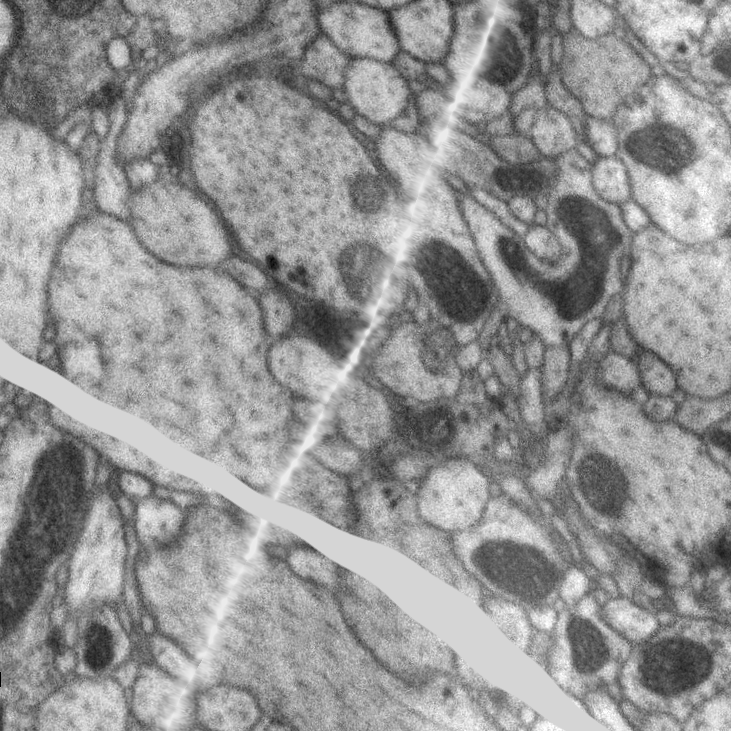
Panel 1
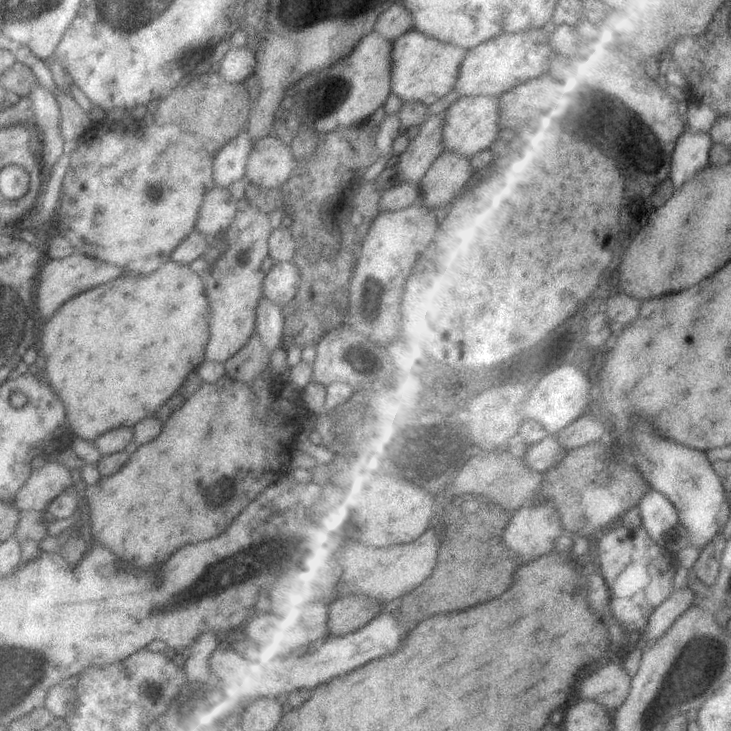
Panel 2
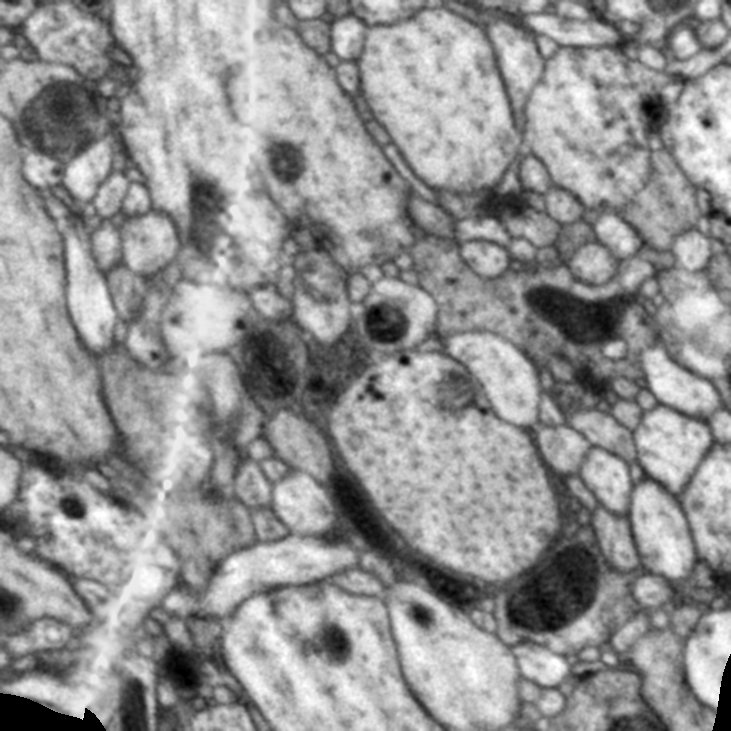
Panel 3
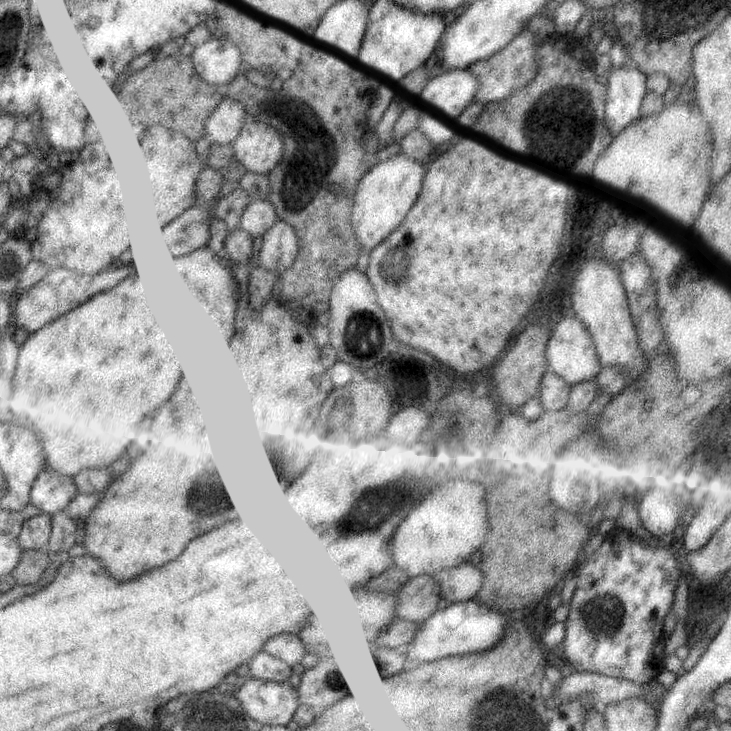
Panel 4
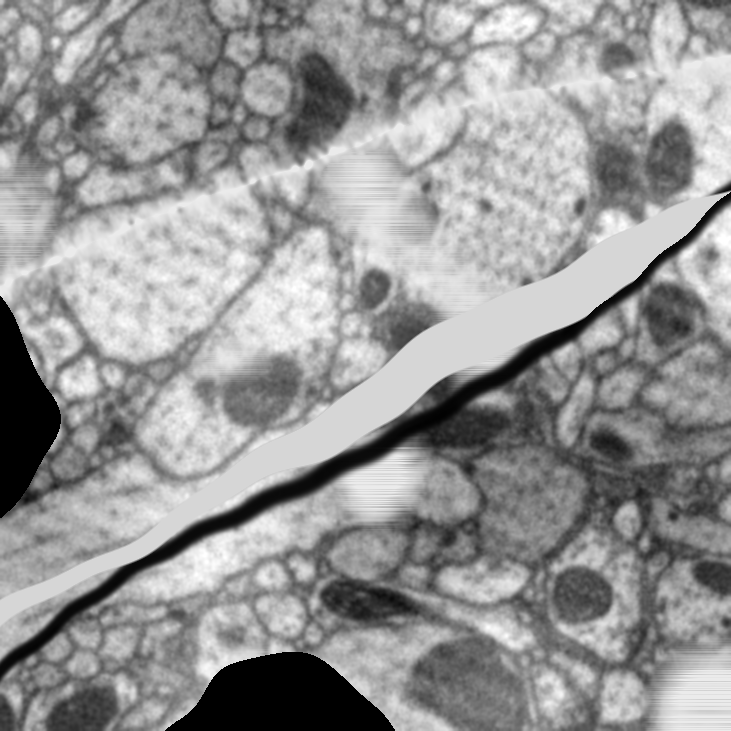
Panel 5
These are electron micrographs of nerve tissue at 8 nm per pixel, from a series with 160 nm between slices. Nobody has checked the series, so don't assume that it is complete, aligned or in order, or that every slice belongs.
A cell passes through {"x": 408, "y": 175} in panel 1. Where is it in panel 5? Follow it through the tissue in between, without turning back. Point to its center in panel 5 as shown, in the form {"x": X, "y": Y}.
{"x": 485, "y": 70}

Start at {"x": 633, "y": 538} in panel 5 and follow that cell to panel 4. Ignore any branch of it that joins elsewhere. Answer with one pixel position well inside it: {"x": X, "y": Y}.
{"x": 660, "y": 512}

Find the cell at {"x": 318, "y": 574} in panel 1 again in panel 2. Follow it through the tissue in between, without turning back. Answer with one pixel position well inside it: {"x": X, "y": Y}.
{"x": 531, "y": 531}

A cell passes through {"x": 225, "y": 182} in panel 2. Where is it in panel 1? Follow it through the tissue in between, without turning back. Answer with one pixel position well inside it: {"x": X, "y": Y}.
{"x": 601, "y": 134}

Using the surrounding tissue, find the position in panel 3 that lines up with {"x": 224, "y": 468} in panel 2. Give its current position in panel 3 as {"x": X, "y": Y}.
{"x": 300, "y": 158}

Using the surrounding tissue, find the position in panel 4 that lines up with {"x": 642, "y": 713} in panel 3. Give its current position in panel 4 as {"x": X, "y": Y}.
{"x": 646, "y": 2}

